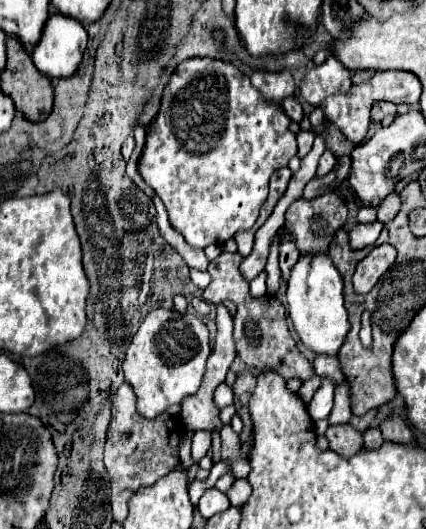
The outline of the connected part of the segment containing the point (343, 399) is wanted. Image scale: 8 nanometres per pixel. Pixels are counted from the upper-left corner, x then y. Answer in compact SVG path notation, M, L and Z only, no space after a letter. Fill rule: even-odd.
M343 382L337 390L335 390L335 406L331 410L331 414L327 416L329 426L339 426L339 424L347 424L351 418L351 410L349 410L349 390L347 390L347 382Z

